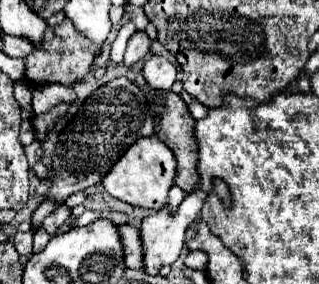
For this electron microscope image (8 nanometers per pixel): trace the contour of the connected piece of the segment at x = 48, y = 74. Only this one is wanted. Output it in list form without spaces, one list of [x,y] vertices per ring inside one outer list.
[[[63,20],[61,24],[49,28],[45,32],[43,46],[33,48],[33,52],[25,60],[25,68],[27,68],[25,80],[29,80],[29,84],[33,84],[33,86],[45,86],[45,84],[51,84],[51,82],[73,86],[75,82],[83,80],[83,76],[89,72],[93,56],[99,52],[99,48],[101,48],[99,44],[81,36],[69,20]]]

